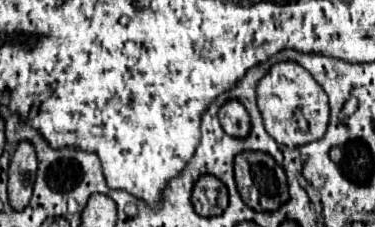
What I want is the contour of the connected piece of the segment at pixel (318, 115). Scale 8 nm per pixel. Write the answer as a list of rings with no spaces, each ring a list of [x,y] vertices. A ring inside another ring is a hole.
[[[277,63],[257,85],[257,103],[263,115],[267,133],[285,147],[301,147],[325,137],[331,109],[325,91],[319,83],[297,63]]]

